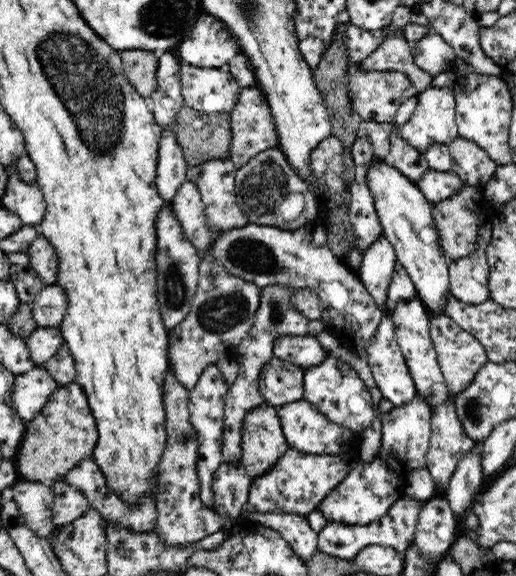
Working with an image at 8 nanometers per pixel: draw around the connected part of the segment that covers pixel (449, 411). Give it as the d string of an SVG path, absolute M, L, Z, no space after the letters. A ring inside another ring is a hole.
M448 399L441 406L437 406L435 414L432 414L430 423L429 448L426 453L426 470L431 473L435 482L435 492L441 495L448 488L448 482L459 465L459 460L475 450L477 442L464 434L463 428L456 416L456 407L453 400Z

